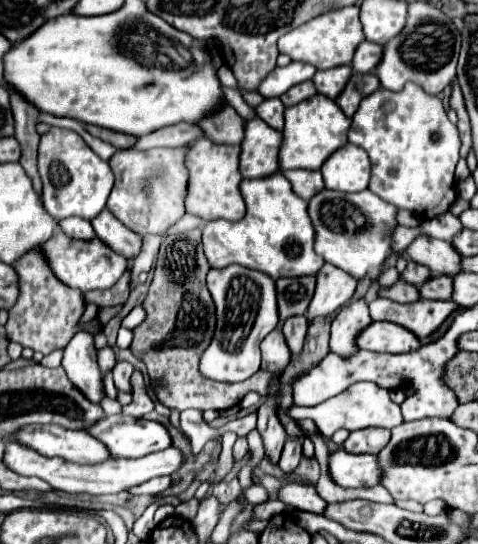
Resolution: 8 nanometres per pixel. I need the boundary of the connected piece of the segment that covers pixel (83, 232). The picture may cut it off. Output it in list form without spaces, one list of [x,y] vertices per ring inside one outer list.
[[[66,217],[58,225],[72,239],[92,239],[92,237],[96,237],[90,221],[80,219],[80,217]]]

